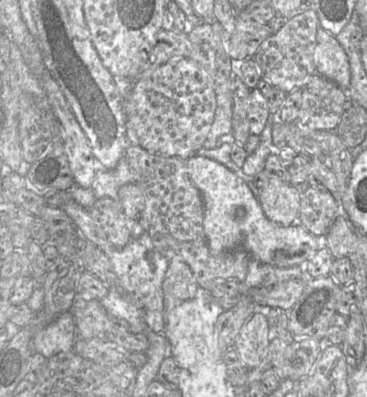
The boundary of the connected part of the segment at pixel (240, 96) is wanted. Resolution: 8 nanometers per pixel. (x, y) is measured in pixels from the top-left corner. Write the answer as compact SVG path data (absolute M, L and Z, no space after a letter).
M233 76L234 94L231 139L244 146L249 136L260 136L269 118L268 101L258 89L249 89Z

